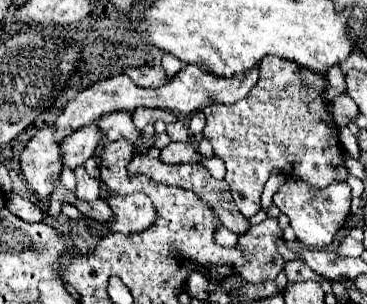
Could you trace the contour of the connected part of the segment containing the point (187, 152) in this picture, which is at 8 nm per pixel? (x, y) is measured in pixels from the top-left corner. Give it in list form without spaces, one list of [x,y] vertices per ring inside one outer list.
[[[171,142],[169,146],[161,148],[161,162],[165,164],[183,164],[183,162],[201,162],[203,156],[195,146],[181,146]]]

